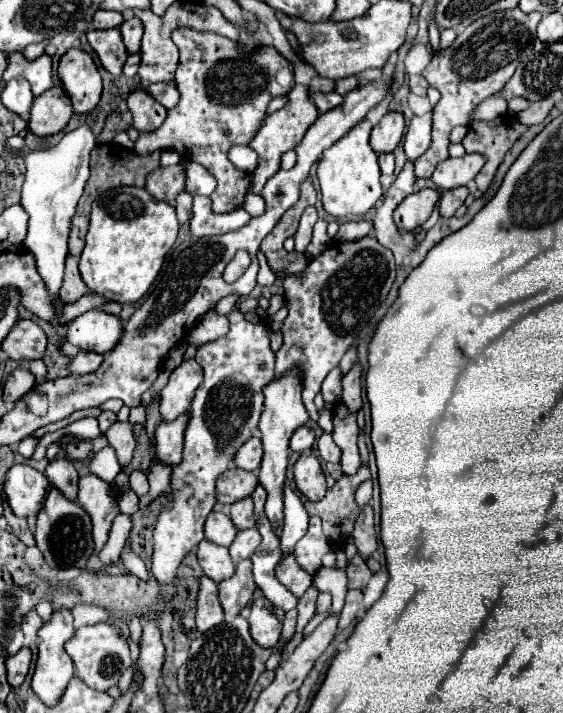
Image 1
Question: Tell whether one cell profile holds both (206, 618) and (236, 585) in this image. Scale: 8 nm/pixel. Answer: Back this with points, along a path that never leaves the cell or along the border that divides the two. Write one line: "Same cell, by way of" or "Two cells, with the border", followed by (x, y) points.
Two cells, with the border (218, 583), (218, 597), (221, 601), (221, 606), (223, 607), (224, 615), (226, 617)

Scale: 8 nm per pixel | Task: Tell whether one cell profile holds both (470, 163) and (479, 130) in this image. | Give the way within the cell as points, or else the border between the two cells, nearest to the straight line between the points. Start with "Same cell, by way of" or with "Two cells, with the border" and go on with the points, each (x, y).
Two cells, with the border (467, 153), (481, 153), (486, 158), (485, 165), (483, 166), (483, 168), (481, 168), (479, 174), (475, 176), (473, 184)

